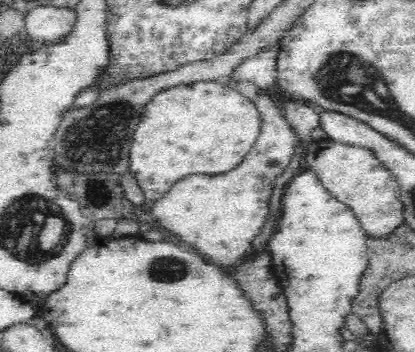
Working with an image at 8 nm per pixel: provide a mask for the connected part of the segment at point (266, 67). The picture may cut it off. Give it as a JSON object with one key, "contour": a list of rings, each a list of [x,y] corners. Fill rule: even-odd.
{"contour":[[[282,38],[237,65],[230,77],[224,78],[224,82],[234,84],[235,82],[252,81],[261,90],[272,89],[277,81],[277,61],[281,48]]]}

